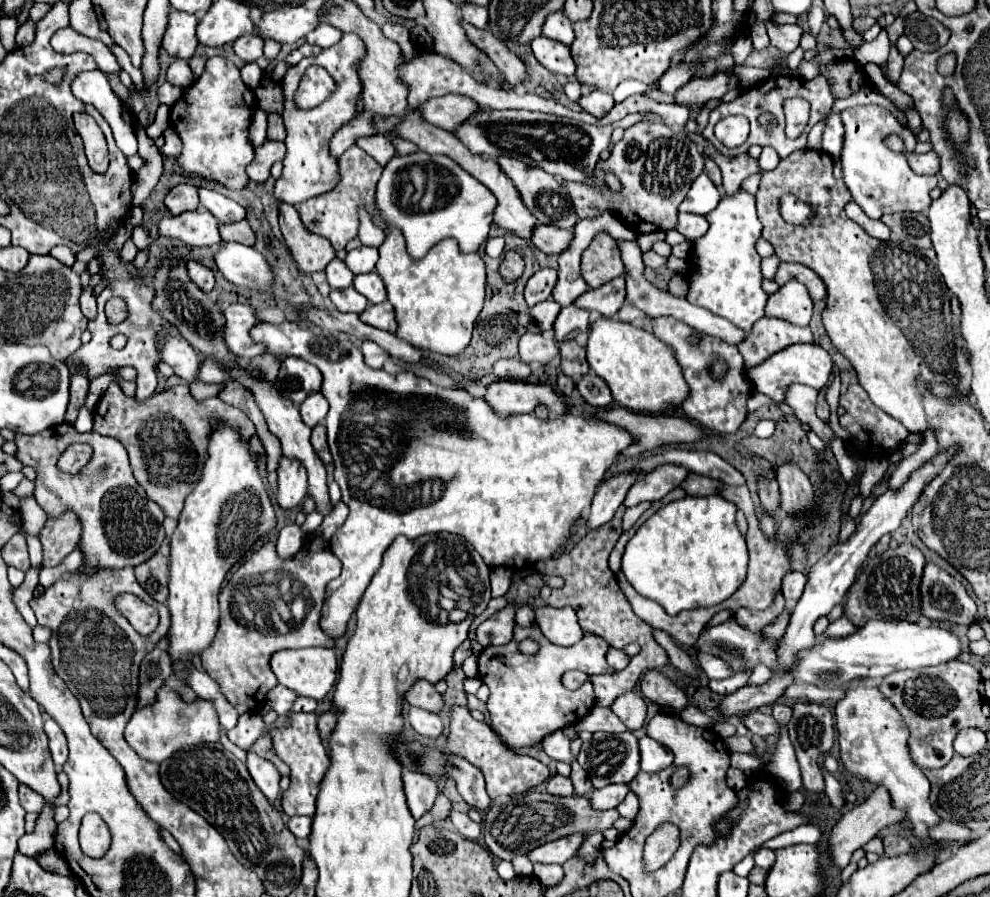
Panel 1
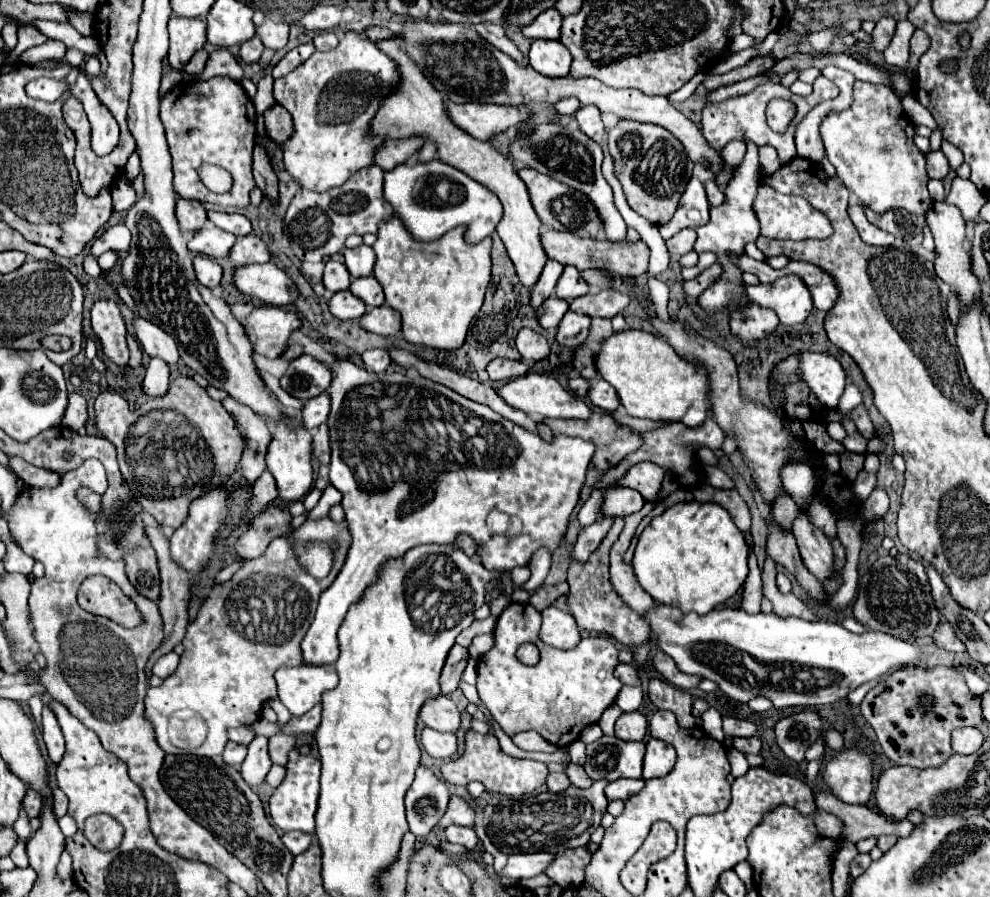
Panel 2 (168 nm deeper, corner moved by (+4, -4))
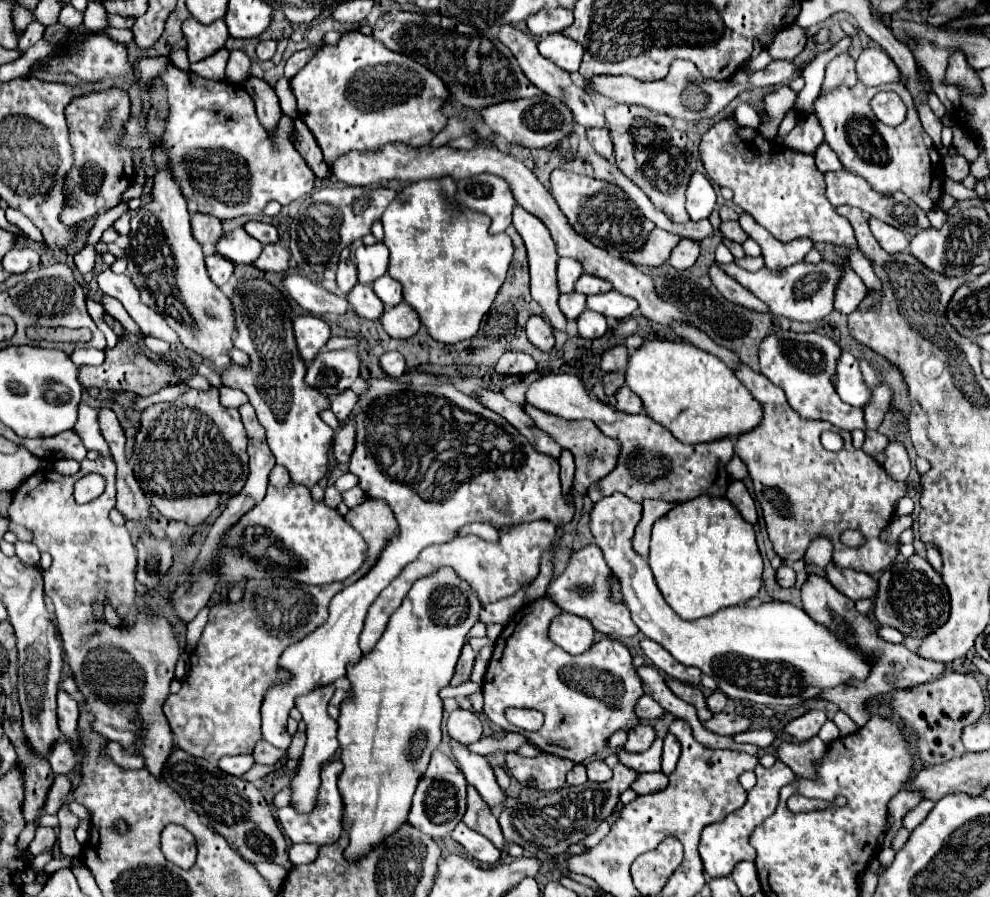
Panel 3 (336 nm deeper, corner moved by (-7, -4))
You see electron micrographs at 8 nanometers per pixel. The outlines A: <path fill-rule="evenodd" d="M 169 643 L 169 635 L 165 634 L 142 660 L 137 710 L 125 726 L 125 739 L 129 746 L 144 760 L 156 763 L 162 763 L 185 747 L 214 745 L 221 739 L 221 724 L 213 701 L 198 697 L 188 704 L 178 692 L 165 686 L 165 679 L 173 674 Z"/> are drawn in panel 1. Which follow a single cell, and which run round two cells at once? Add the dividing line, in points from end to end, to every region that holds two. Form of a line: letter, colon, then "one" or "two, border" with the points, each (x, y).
A: two, border (165, 686), (155, 693), (154, 698), (148, 704), (137, 709)

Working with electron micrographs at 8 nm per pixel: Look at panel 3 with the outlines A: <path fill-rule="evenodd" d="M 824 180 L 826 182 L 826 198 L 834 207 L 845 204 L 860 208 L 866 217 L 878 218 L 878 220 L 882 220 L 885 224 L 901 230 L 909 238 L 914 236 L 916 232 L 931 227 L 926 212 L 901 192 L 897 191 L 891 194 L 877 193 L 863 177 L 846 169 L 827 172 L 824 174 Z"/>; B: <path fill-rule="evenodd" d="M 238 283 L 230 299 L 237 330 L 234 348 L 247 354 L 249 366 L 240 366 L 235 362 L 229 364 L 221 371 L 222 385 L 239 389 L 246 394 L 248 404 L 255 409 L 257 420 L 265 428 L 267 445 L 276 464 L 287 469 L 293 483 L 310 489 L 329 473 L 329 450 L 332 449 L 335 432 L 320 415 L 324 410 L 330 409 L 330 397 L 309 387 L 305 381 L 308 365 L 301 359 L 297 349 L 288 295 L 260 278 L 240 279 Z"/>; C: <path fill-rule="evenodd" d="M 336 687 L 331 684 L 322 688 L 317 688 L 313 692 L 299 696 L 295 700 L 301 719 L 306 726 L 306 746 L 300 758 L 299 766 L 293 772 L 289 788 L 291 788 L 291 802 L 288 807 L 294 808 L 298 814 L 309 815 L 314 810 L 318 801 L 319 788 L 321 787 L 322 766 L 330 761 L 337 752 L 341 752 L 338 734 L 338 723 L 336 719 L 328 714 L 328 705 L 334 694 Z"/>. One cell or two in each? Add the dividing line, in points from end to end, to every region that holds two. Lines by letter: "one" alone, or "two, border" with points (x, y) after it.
A: one
B: one
C: one

